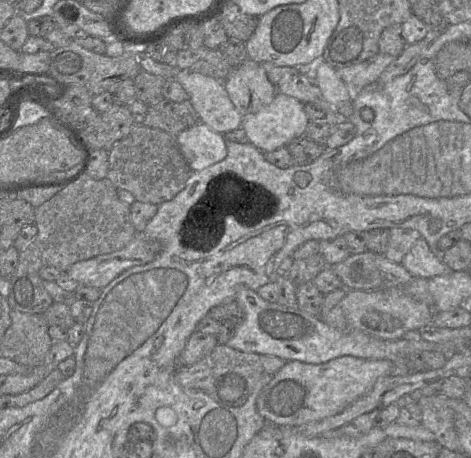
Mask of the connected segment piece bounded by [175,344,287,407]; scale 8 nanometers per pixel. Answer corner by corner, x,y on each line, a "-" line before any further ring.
217,344
212,352
198,363
179,366
175,372
175,381
182,388
206,393
219,404
240,407
249,396
258,396
286,362
279,357
242,352
226,344

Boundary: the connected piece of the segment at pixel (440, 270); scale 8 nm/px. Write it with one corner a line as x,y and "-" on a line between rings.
422,237
414,243
401,264
415,278
431,279
455,272
451,271
441,258
431,251
428,243

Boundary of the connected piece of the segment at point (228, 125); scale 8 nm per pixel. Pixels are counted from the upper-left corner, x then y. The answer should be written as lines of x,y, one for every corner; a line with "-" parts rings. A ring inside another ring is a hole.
179,70
175,80
187,92
200,122
223,135
242,126
242,115
230,100
224,80
191,70

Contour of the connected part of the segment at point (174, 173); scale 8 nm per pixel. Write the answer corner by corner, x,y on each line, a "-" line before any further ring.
135,125
132,131
123,139
116,142
108,151
109,165
107,179
117,189
129,191
136,201
159,205
173,199
183,190
193,171
182,155
176,137
157,128
146,125

